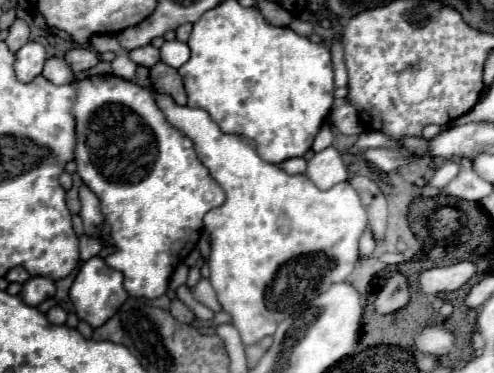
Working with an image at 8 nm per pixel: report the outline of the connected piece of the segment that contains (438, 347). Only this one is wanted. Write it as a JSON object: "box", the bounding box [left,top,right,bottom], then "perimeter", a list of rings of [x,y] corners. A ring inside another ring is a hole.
{"box":[414,327,454,355],"perimeter":[[[424,327],[416,335],[414,345],[428,355],[446,355],[454,349],[454,335],[446,327]]]}

